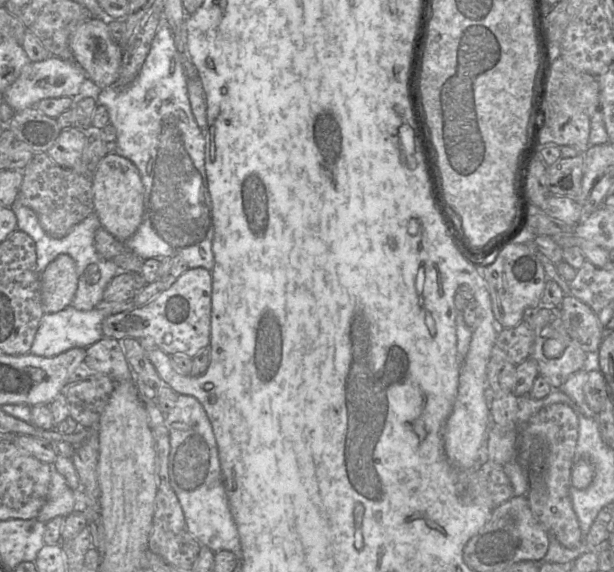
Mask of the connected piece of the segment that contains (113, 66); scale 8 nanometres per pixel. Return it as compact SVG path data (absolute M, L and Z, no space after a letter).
M99 18L81 23L70 36L70 47L76 61L101 89L114 85L120 75L123 50L111 36L109 26Z

